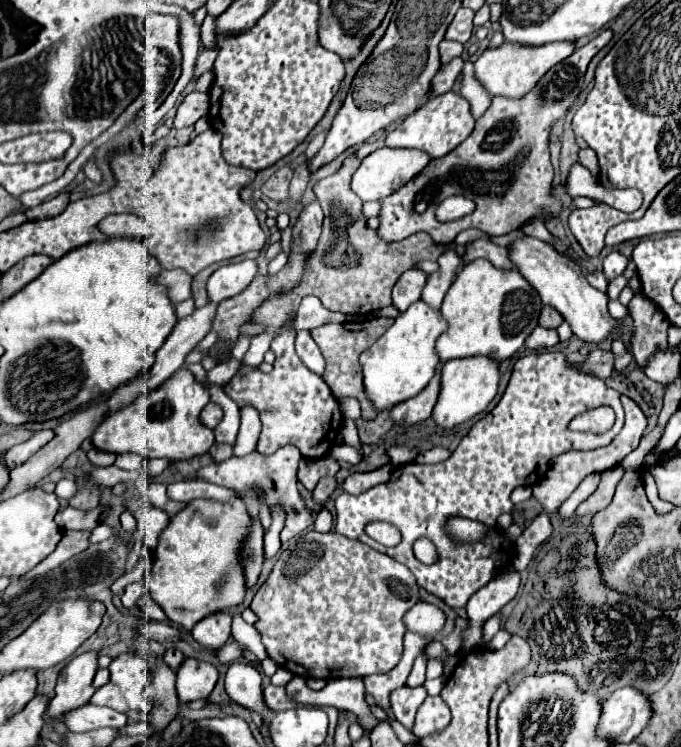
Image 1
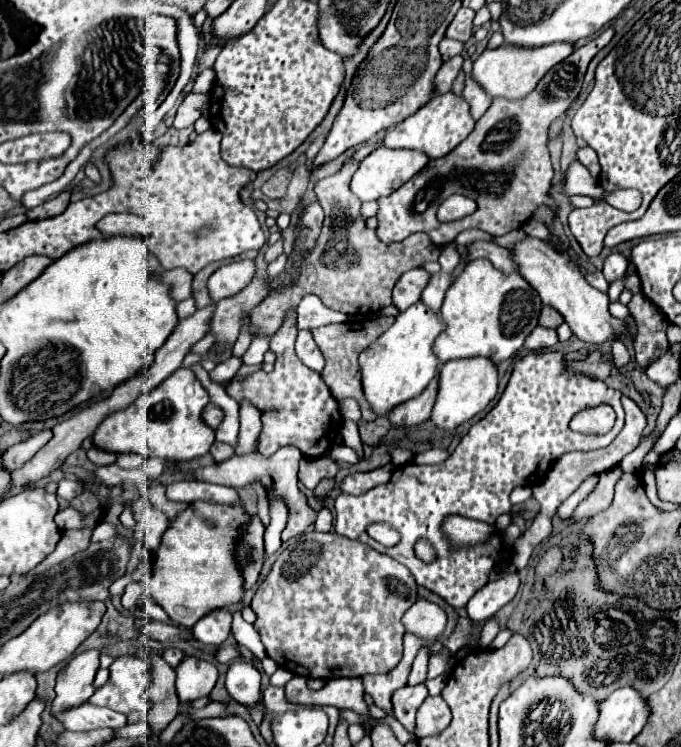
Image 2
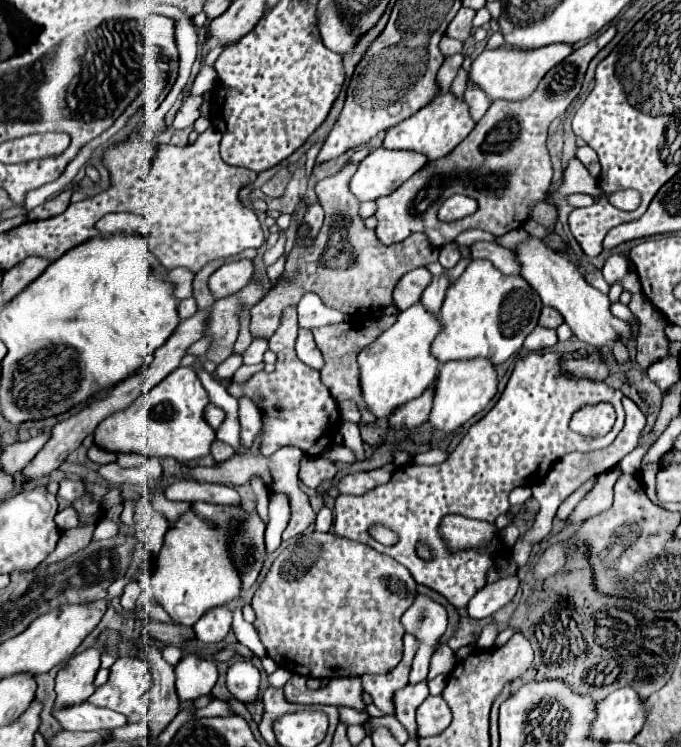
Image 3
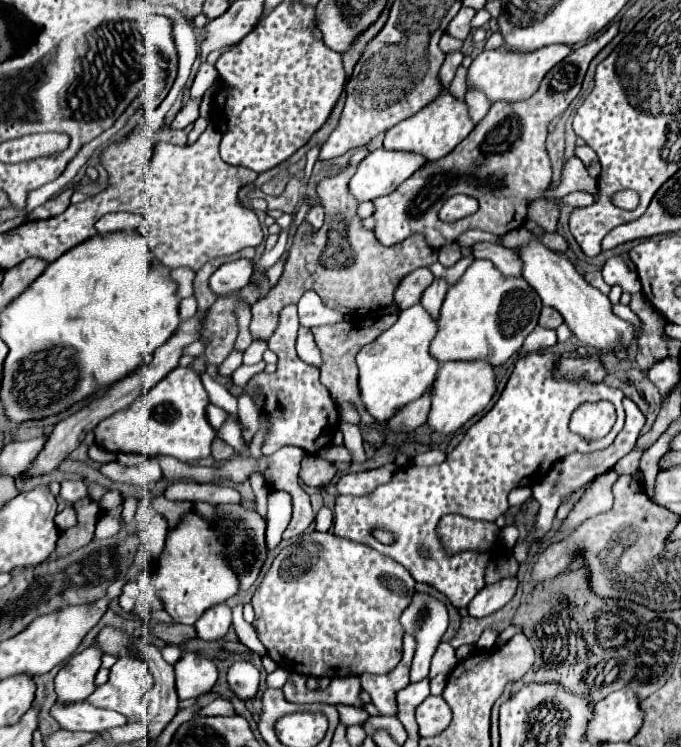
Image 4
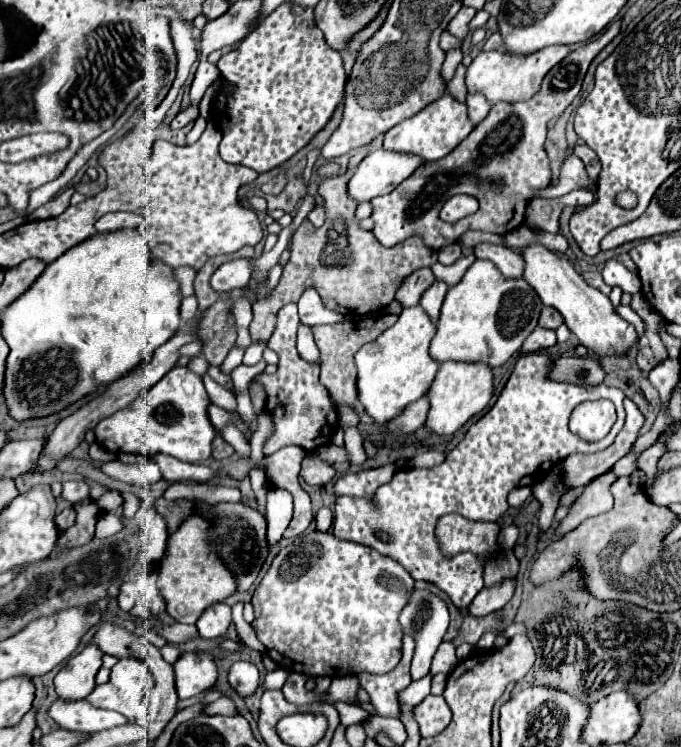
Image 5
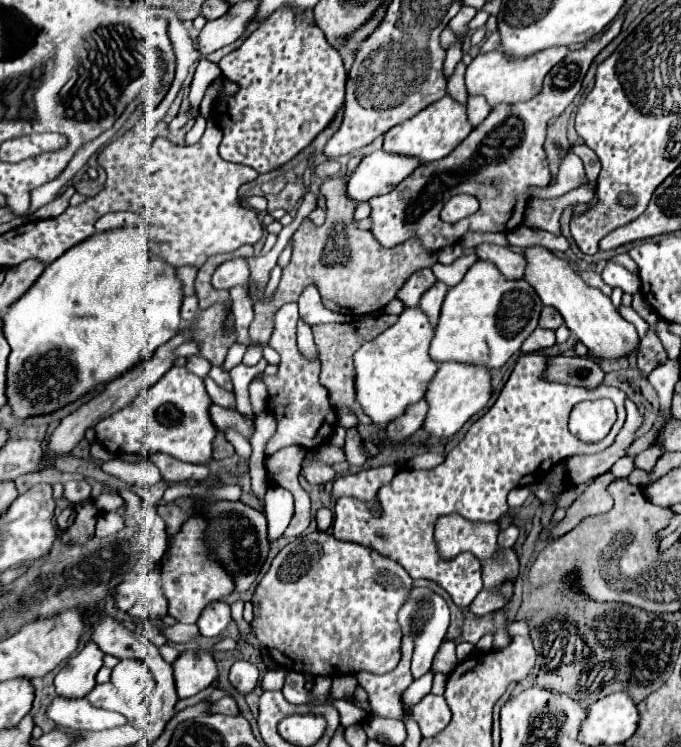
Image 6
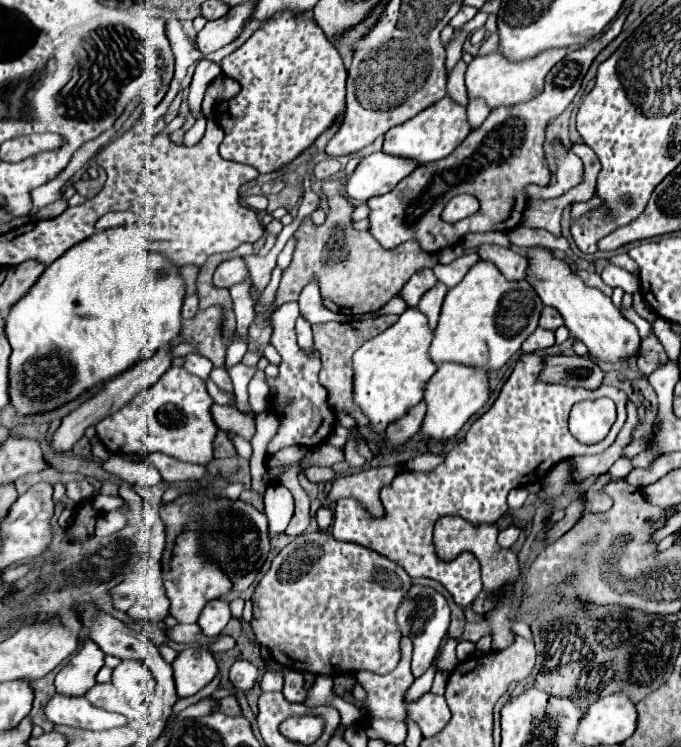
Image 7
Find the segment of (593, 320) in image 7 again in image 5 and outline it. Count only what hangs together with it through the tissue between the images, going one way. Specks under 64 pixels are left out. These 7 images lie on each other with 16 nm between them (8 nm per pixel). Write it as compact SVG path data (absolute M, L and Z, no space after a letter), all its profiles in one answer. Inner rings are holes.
M528 244L522 248L524 258L524 280L538 292L544 306L556 308L572 334L596 356L618 356L620 352L628 352L630 346L638 340L638 334L632 324L622 320L610 302L598 288L592 288L584 282L580 272L570 264L568 258L554 254L542 244Z

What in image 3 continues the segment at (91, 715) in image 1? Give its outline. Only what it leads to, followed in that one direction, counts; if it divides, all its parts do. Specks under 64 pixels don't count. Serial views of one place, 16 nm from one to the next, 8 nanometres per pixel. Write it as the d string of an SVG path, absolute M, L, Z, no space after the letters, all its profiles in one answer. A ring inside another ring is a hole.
M90 702L56 710L52 714L64 726L64 730L102 730L102 728L118 728L126 724L124 714L106 708L96 708Z

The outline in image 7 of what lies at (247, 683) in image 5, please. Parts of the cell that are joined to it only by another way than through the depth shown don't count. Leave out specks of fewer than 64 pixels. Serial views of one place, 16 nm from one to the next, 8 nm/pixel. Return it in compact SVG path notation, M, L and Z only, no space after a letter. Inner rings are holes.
M236 660L230 668L230 682L236 690L248 694L258 682L258 668L246 660Z

